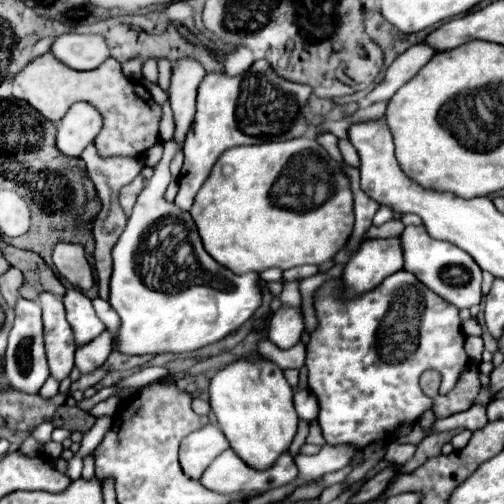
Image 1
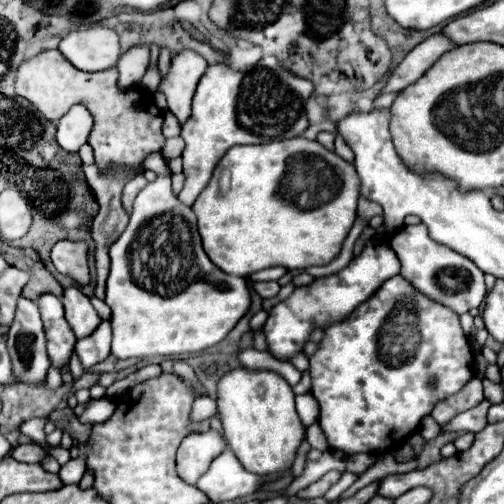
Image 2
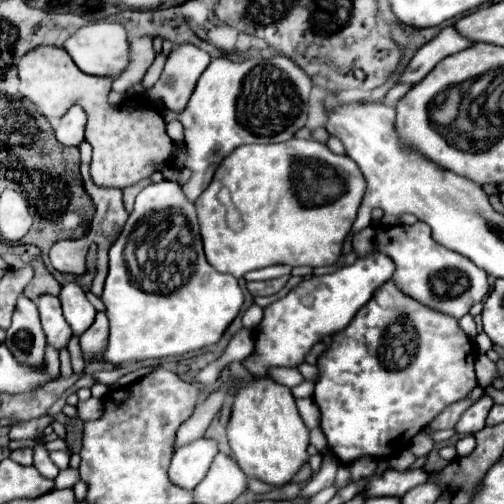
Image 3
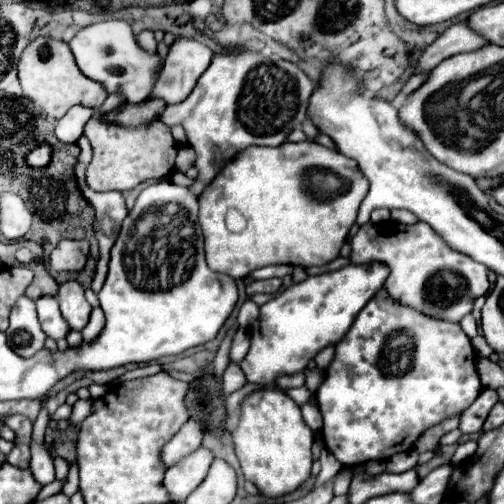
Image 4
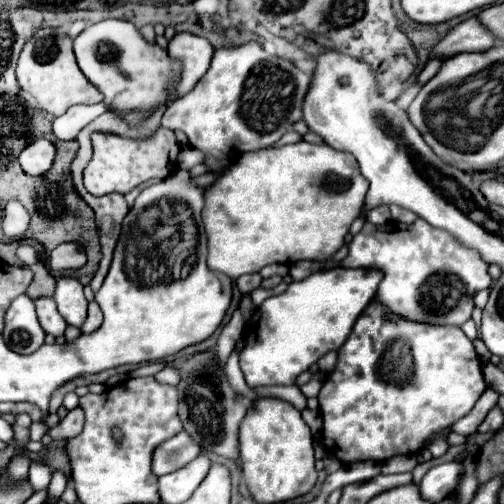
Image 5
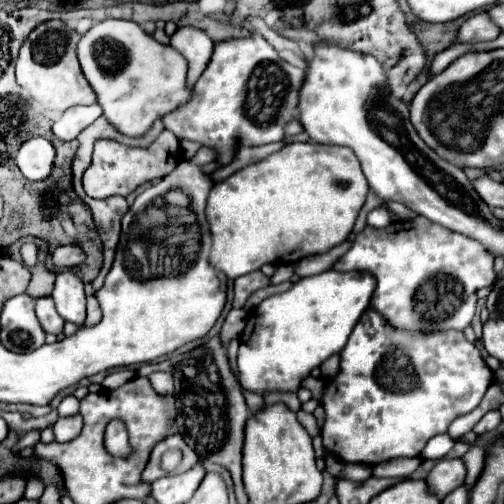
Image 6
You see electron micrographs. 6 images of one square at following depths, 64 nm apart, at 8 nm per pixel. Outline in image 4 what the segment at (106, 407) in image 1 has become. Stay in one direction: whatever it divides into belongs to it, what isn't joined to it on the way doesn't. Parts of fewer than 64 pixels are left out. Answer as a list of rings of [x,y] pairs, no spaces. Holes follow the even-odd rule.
[[[79,399],[72,407],[72,416],[70,416],[70,426],[80,426],[80,422],[83,422],[92,410],[92,401],[90,399]]]

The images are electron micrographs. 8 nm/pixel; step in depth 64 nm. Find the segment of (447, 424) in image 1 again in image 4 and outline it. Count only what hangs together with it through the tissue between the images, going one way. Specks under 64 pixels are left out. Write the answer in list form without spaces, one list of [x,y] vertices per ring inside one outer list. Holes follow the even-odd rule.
[[[484,388],[484,392],[476,398],[476,402],[462,412],[460,416],[460,432],[462,434],[474,434],[482,430],[482,424],[490,412],[490,408],[498,402],[498,394],[492,388]]]

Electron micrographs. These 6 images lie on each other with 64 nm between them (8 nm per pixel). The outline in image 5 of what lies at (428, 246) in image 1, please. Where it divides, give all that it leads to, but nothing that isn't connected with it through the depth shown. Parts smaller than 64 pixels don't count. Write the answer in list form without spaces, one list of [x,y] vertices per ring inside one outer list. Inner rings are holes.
[[[420,218],[410,226],[396,222],[374,226],[366,222],[352,238],[350,252],[340,266],[380,270],[384,276],[376,300],[384,308],[406,320],[440,326],[462,326],[472,316],[474,294],[492,284],[488,264],[474,248],[466,248],[452,234]]]

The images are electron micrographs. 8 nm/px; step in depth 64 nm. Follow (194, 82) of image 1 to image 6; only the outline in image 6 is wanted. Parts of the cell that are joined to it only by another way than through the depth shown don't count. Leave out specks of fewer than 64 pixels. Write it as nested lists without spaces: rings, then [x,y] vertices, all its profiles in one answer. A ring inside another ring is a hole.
[[[182,26],[170,38],[170,44],[188,60],[188,86],[192,86],[204,72],[204,68],[212,56],[214,42],[200,28]]]

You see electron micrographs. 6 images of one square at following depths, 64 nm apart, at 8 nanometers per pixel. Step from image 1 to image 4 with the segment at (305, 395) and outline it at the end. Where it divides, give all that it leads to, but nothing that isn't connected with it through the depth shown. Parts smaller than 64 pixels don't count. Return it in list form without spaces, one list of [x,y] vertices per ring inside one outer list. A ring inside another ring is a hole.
[[[310,402],[304,404],[300,410],[302,410],[302,418],[304,418],[304,422],[312,428],[314,434],[318,434],[320,428],[322,428],[322,414],[320,414],[320,410],[318,410],[316,406],[312,406]]]

